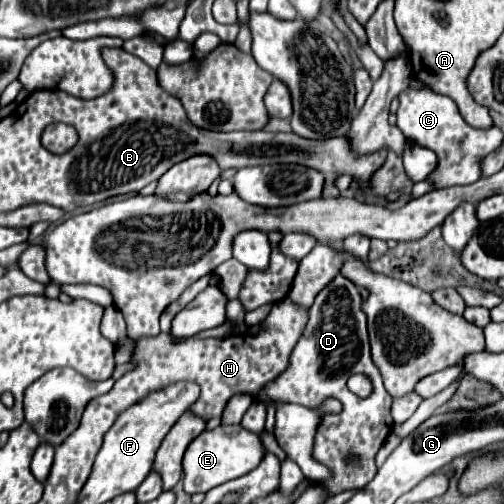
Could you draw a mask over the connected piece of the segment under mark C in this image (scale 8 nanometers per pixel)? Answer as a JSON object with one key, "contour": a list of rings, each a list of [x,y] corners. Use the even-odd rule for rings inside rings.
{"contour":[[[405,89],[405,93],[401,93],[397,127],[403,131],[405,137],[411,137],[415,143],[437,153],[437,169],[429,175],[429,179],[435,183],[435,189],[469,185],[481,179],[481,161],[503,141],[503,131],[499,127],[475,129],[467,125],[461,113],[457,113],[457,105],[453,105],[453,101],[449,101],[449,97],[445,95],[431,93],[431,89]]]}

